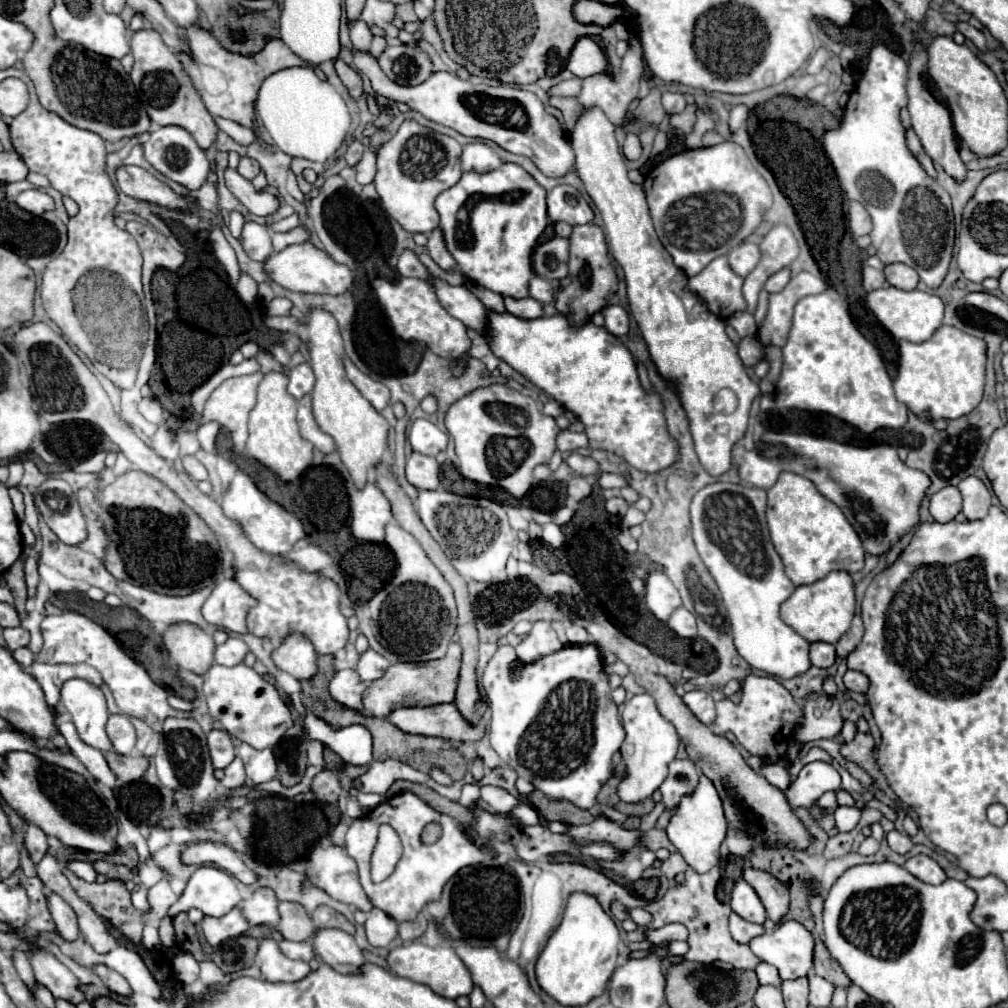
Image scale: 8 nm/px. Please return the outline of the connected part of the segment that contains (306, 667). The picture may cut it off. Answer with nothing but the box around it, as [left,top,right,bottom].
[272,632,316,680]

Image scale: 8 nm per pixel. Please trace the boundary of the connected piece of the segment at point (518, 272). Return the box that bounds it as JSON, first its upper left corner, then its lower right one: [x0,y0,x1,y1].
[436,162,548,298]

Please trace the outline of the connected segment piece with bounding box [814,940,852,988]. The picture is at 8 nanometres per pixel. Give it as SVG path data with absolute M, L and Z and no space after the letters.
M820 940L816 942L816 948L814 948L814 972L840 988L848 988L852 984L852 980L846 976L840 964L828 954L826 946Z

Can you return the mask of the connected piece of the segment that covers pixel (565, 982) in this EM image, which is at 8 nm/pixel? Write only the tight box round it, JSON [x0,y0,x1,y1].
[536,892,620,1006]

